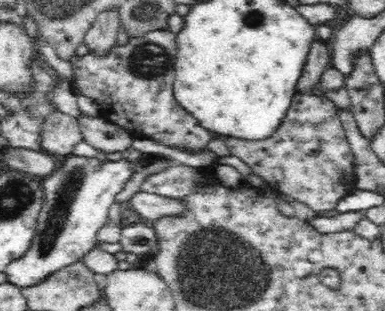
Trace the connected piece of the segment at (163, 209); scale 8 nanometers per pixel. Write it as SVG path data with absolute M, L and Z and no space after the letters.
M141 191L131 197L131 207L140 217L152 222L168 214L179 214L183 210L183 204L178 199Z

